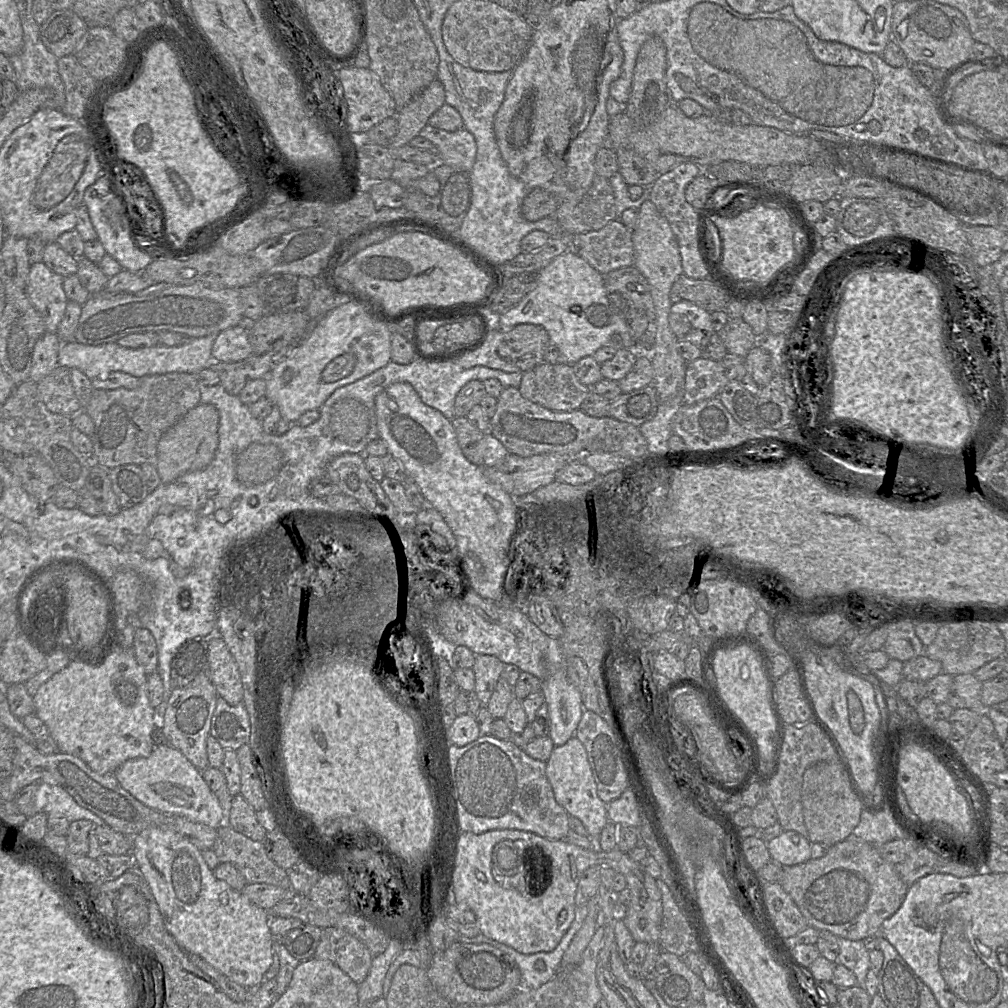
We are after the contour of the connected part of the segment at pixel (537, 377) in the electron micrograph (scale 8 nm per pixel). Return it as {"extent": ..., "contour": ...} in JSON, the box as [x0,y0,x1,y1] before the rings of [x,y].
{"extent":[519,362,591,412],"contour":[[[541,362],[522,373],[519,391],[524,398],[534,403],[564,412],[580,409],[591,387],[579,381],[572,365]]]}

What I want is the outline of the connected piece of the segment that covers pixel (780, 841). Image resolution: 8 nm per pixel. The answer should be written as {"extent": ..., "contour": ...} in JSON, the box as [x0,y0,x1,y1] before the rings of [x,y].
{"extent":[767,831,812,866],"contour":[[[783,831],[778,837],[767,842],[772,861],[781,866],[793,866],[811,858],[812,843],[795,831]]]}

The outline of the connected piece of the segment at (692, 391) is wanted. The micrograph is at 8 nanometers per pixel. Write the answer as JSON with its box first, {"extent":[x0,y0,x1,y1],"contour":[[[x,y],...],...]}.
{"extent":[684,353,744,404],"contour":[[[727,353],[720,360],[699,357],[687,363],[684,378],[684,404],[717,397],[731,380],[738,379],[744,371],[744,358]]]}

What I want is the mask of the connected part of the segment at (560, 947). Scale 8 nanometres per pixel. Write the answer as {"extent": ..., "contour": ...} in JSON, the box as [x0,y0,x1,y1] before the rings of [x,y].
{"extent":[456,905,587,989],"contour":[[[587,905],[576,906],[575,917],[574,917],[573,922],[571,923],[570,927],[565,932],[565,934],[563,935],[562,939],[560,940],[556,948],[550,952],[523,954],[523,953],[516,951],[510,946],[507,946],[496,940],[493,940],[491,938],[484,936],[482,933],[474,937],[466,937],[466,936],[460,935],[459,941],[456,941],[456,942],[473,943],[473,944],[486,943],[501,950],[502,952],[506,953],[513,959],[513,961],[516,963],[517,967],[520,970],[520,974],[521,974],[520,989],[537,989],[541,985],[551,980],[555,976],[555,974],[560,970],[562,956],[567,950],[567,948],[569,947],[577,931],[581,928],[586,916],[587,916]]]}

